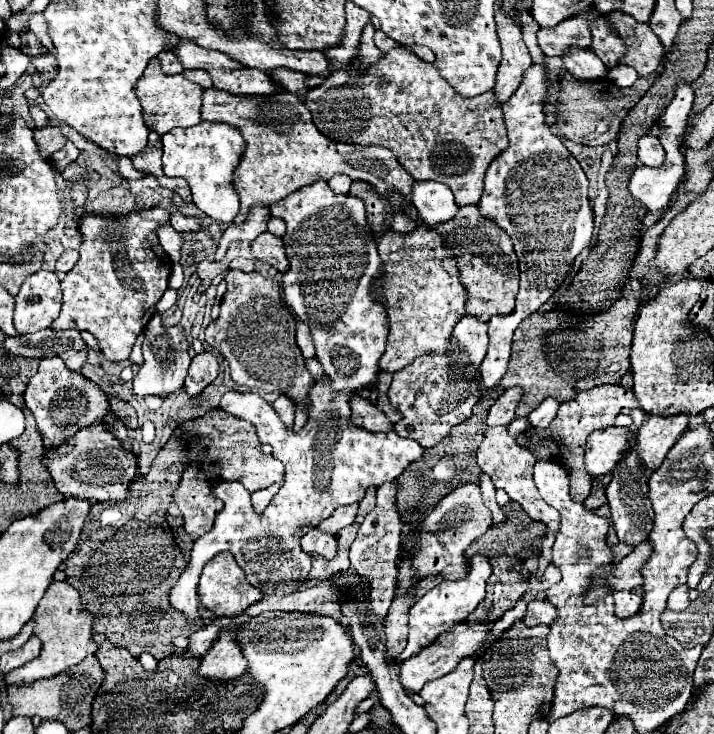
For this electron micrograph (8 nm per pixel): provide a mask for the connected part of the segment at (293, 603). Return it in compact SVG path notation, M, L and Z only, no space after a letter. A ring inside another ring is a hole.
M322 580L314 588L304 588L286 596L262 596L256 604L252 604L244 614L258 616L262 612L308 612L308 614L324 614L340 620L340 606L336 606L336 598L332 598L332 586L328 580Z

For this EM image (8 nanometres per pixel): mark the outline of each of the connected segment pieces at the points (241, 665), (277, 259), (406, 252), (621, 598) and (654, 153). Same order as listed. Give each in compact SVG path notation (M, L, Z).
M236 628L222 630L220 640L202 656L200 672L204 678L216 678L216 680L228 680L238 678L246 672L248 660L242 654L242 648L238 644Z
M262 232L254 242L252 242L252 254L260 262L268 262L280 272L288 272L288 258L284 252L284 242L282 238L276 238L270 232Z
M426 226L408 234L408 238L388 232L378 240L378 254L384 262L386 276L376 280L376 296L386 304L390 314L388 346L380 358L384 372L402 370L418 354L444 352L456 322L466 316L468 294L460 282L456 258L440 242L438 232Z
M622 590L622 592L614 592L614 602L616 602L616 616L618 618L630 618L630 616L640 612L644 598L638 592Z
M646 134L638 142L638 158L644 166L662 166L664 148L654 134Z

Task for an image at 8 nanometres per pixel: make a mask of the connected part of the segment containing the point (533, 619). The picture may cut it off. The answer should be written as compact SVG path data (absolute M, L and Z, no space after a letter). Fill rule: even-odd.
M532 600L528 602L528 612L522 622L526 626L538 626L538 624L550 626L554 620L556 620L556 608L548 600Z

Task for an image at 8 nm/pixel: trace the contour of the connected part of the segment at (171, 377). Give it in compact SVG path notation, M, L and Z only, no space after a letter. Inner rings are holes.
M154 314L146 326L146 332L144 332L144 344L142 344L144 364L136 376L136 394L160 396L160 394L172 394L174 390L182 388L184 378L188 374L188 366L192 362L188 348L190 348L190 344L186 340L184 326L180 326L180 324L164 326L160 314Z

